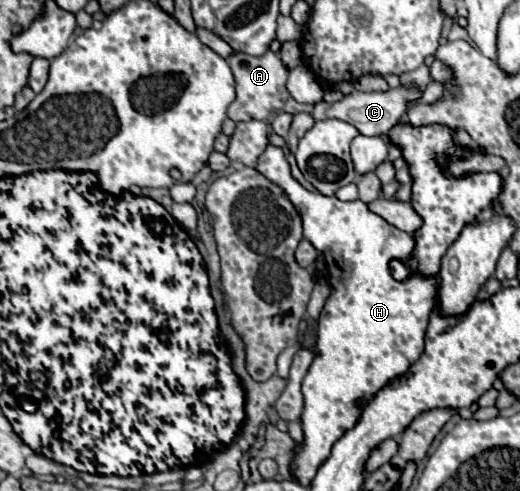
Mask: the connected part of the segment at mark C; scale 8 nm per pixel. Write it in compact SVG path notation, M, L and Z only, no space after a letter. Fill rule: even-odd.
M391 88L389 92L353 92L345 96L341 102L327 104L327 102L317 102L311 110L311 116L315 120L327 120L327 118L337 118L343 122L353 124L363 136L383 136L383 140L389 142L389 130L395 126L395 120L399 120L405 114L405 102L407 100L417 100L421 96L419 90L407 90L407 88Z

